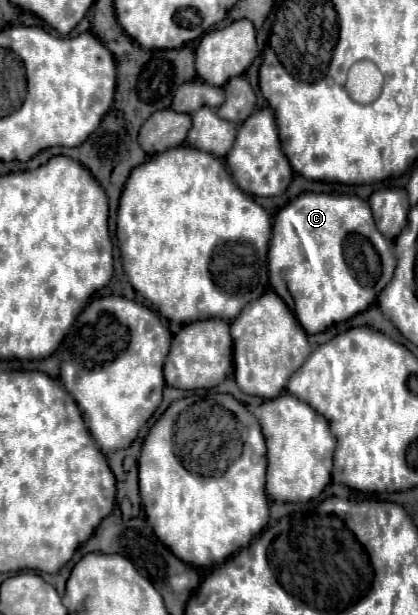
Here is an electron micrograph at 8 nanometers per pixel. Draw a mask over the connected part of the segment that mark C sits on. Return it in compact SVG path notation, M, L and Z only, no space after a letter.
M308 191L273 217L269 283L282 299L292 301L292 311L308 333L320 333L332 323L366 311L392 279L396 257L390 250L391 241L378 233L370 207L362 201L360 197Z

